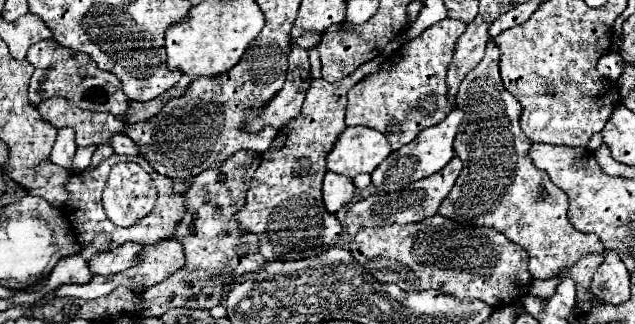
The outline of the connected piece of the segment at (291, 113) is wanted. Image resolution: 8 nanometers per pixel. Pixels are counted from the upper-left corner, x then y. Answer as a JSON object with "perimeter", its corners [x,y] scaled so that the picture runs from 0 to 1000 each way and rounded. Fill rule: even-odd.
{"perimeter":[[[461,142],[455,167],[455,222],[452,222],[446,278],[414,333],[411,358],[398,352],[395,340],[386,346],[386,364],[389,364],[386,401],[408,407],[417,389],[443,395],[455,383],[474,346],[474,321],[477,321],[477,302],[490,247],[493,241],[487,235],[483,154]]]}

